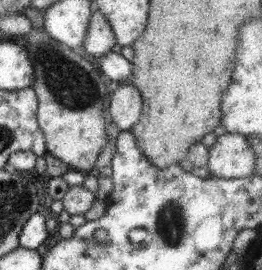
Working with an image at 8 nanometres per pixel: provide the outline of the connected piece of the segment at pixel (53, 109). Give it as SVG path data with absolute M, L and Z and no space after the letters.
M32 28L26 36L18 36L16 42L26 48L28 59L34 66L34 76L36 78L31 87L38 98L36 118L44 134L47 152L69 164L72 169L87 173L95 167L96 159L100 156L102 148L106 146L108 141L107 123L102 112L104 102L109 96L109 90L106 90L106 86L104 86L107 79L94 64L90 64L86 58L78 56L68 46L52 40L42 30Z

